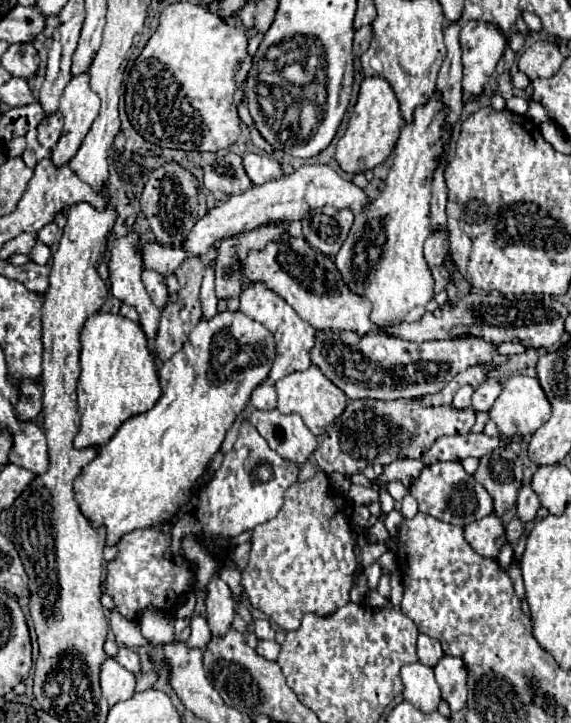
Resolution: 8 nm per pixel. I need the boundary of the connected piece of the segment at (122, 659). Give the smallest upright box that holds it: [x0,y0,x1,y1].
[116,647,142,675]

